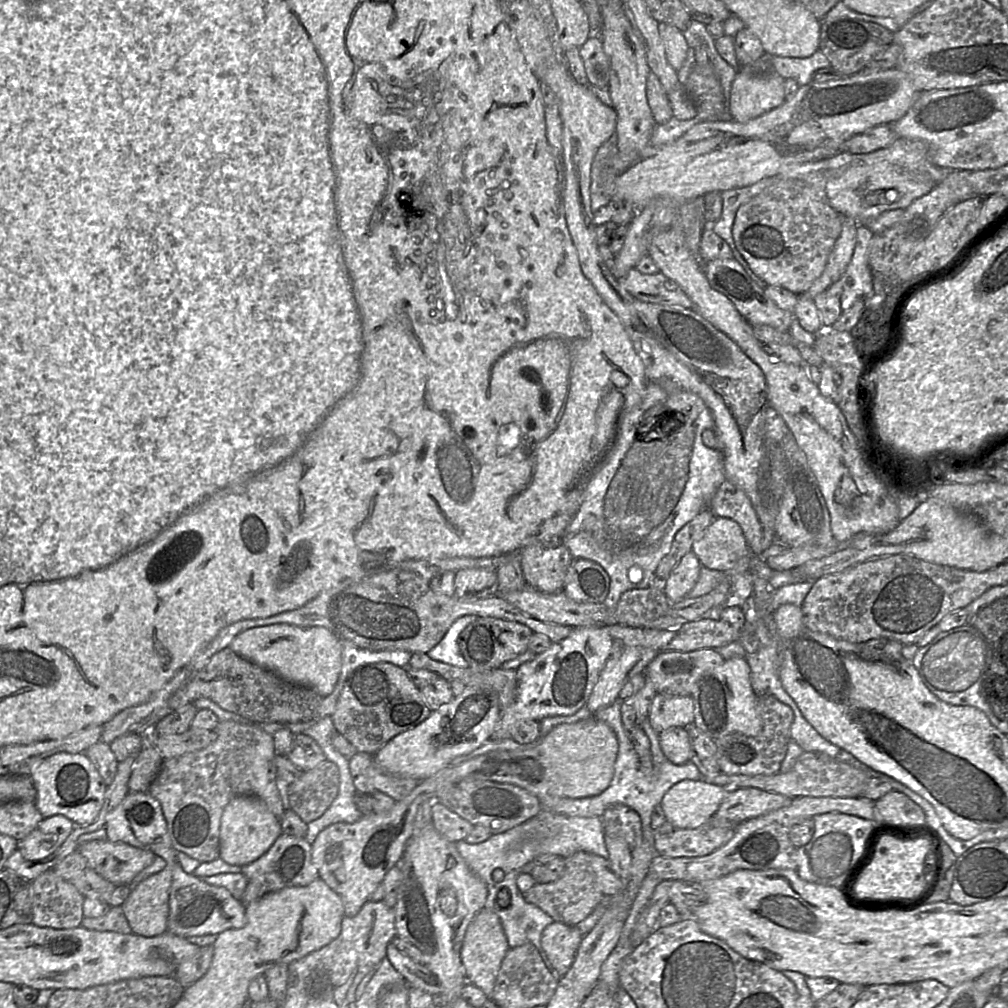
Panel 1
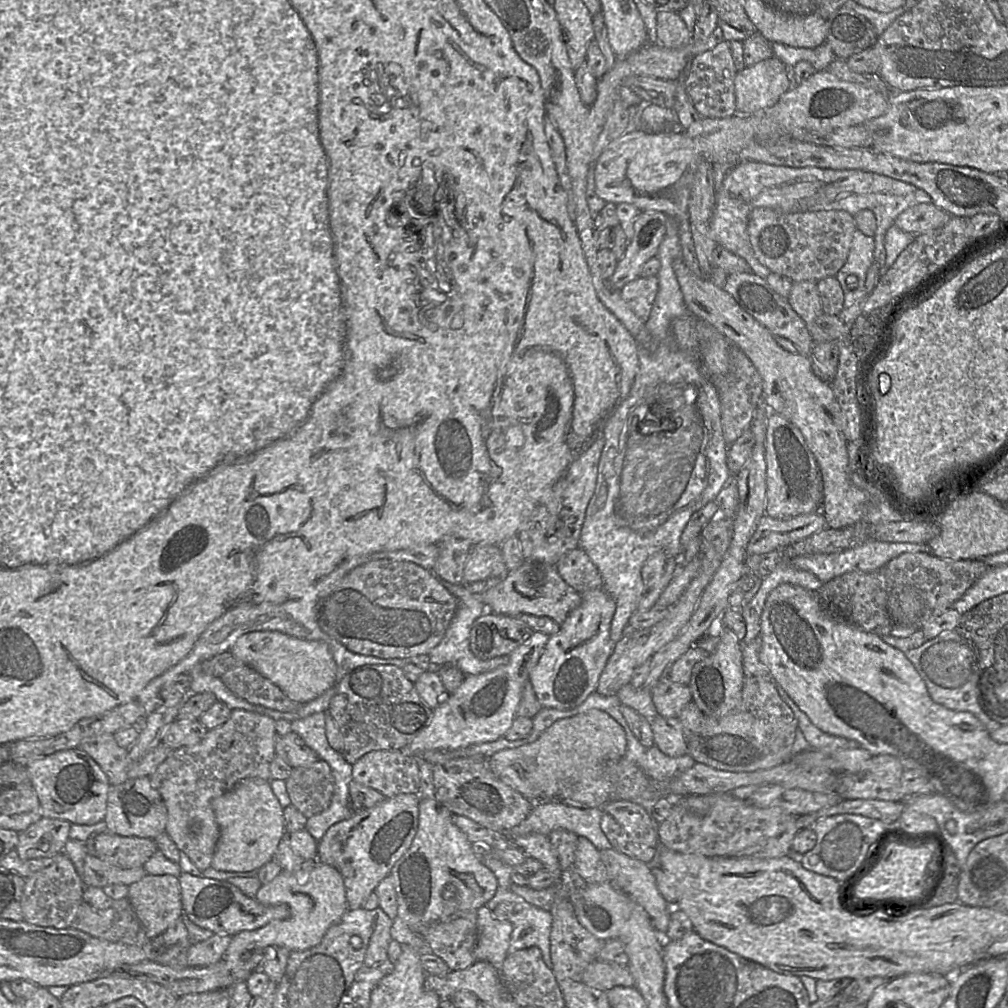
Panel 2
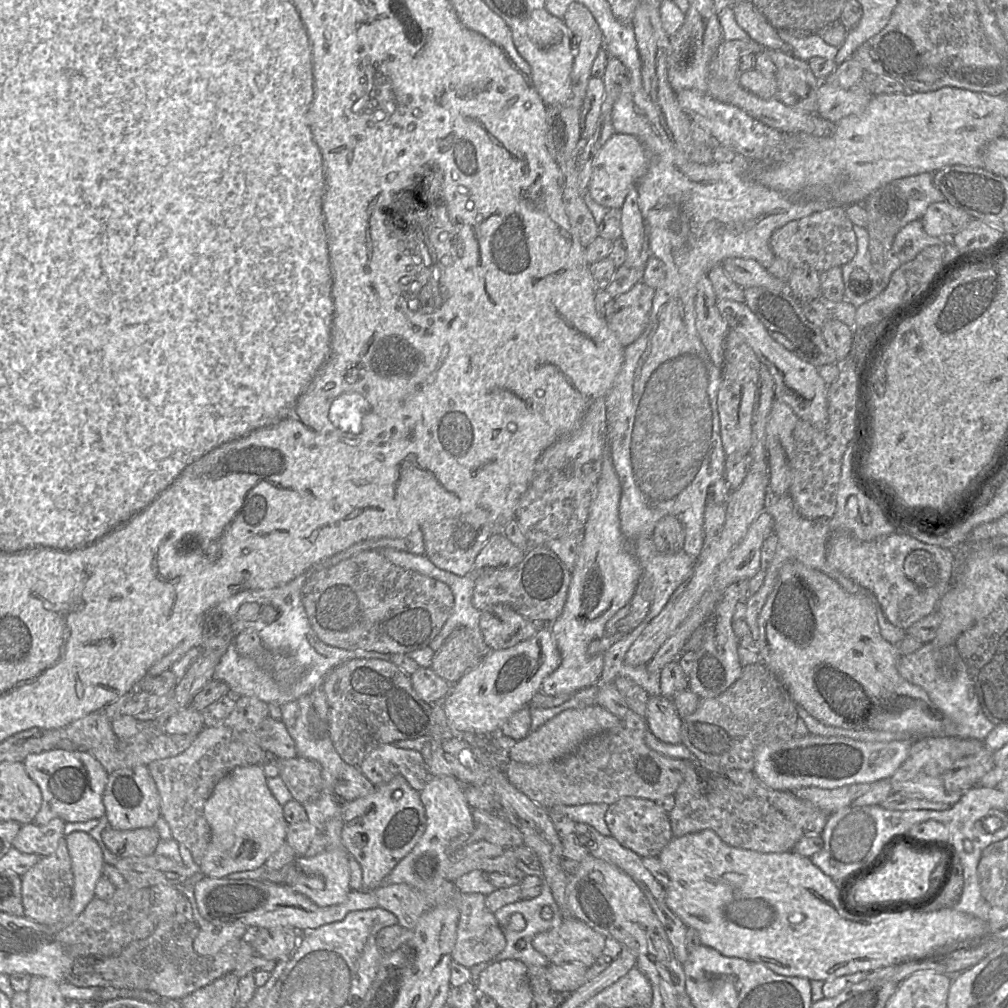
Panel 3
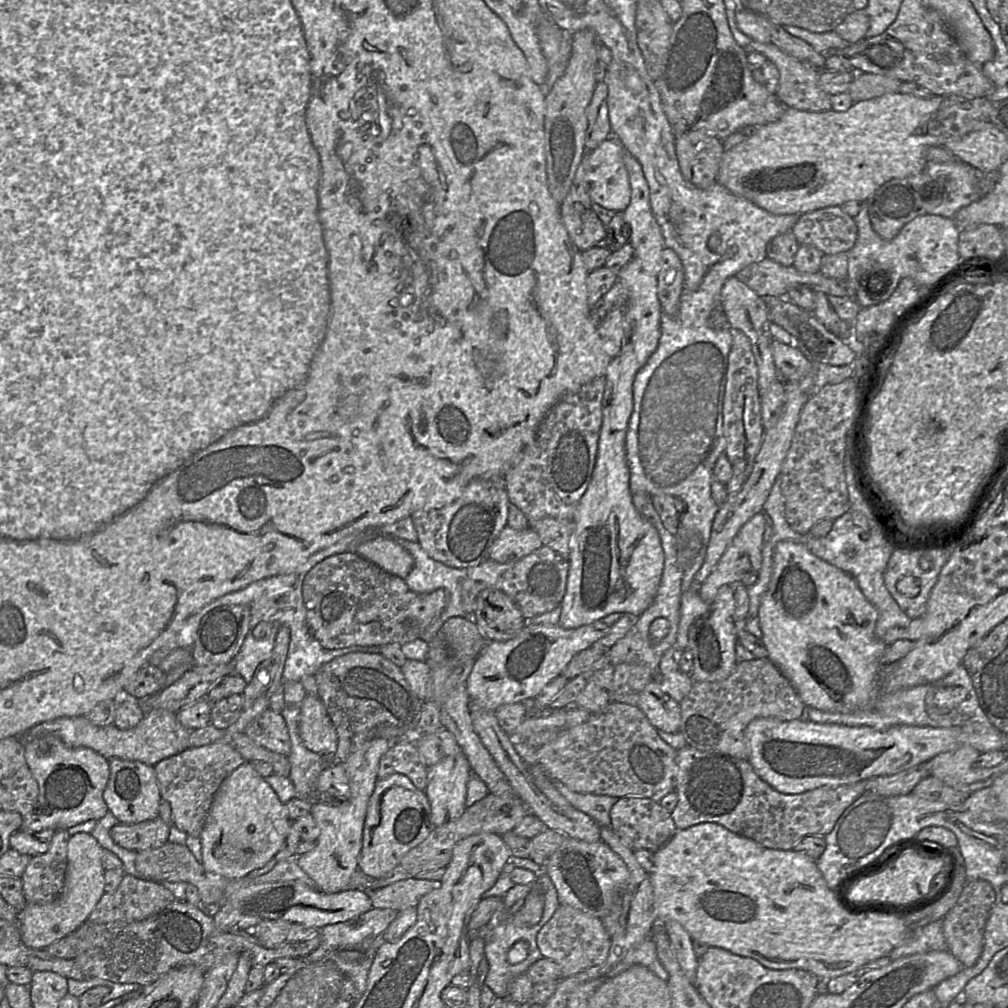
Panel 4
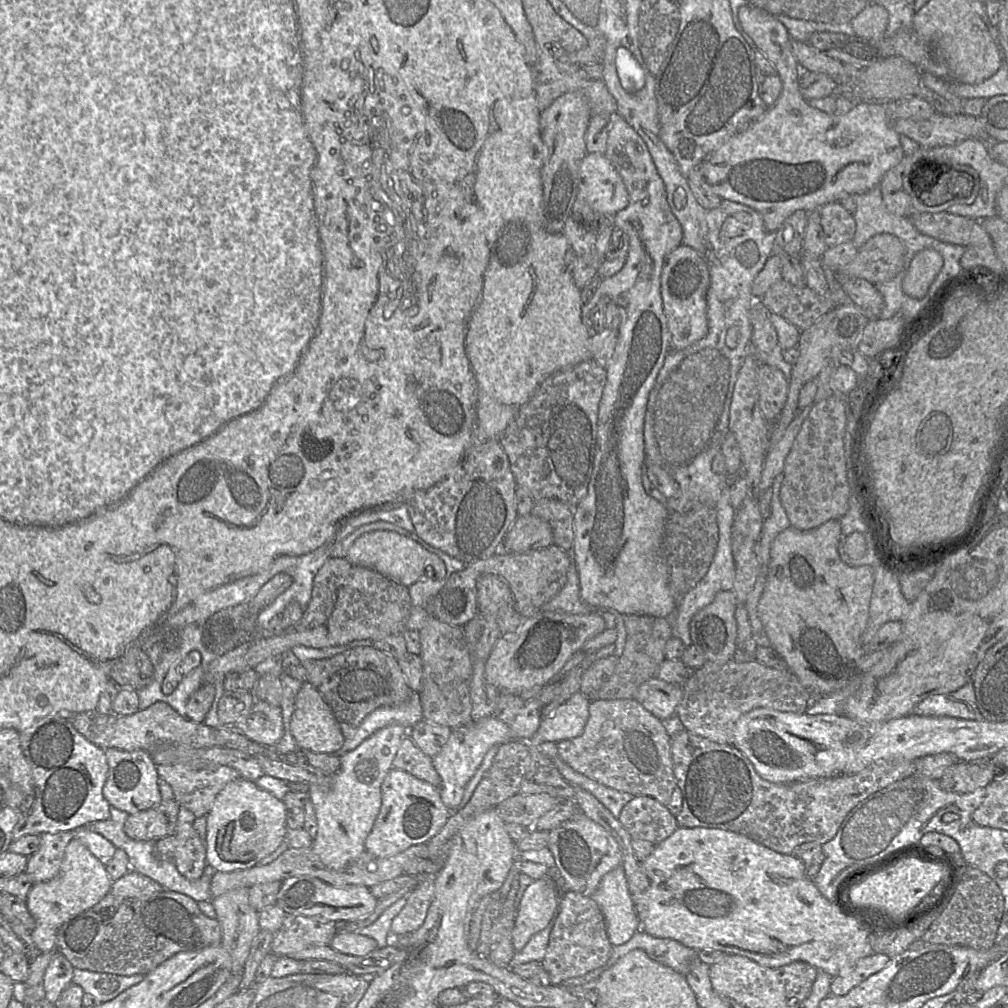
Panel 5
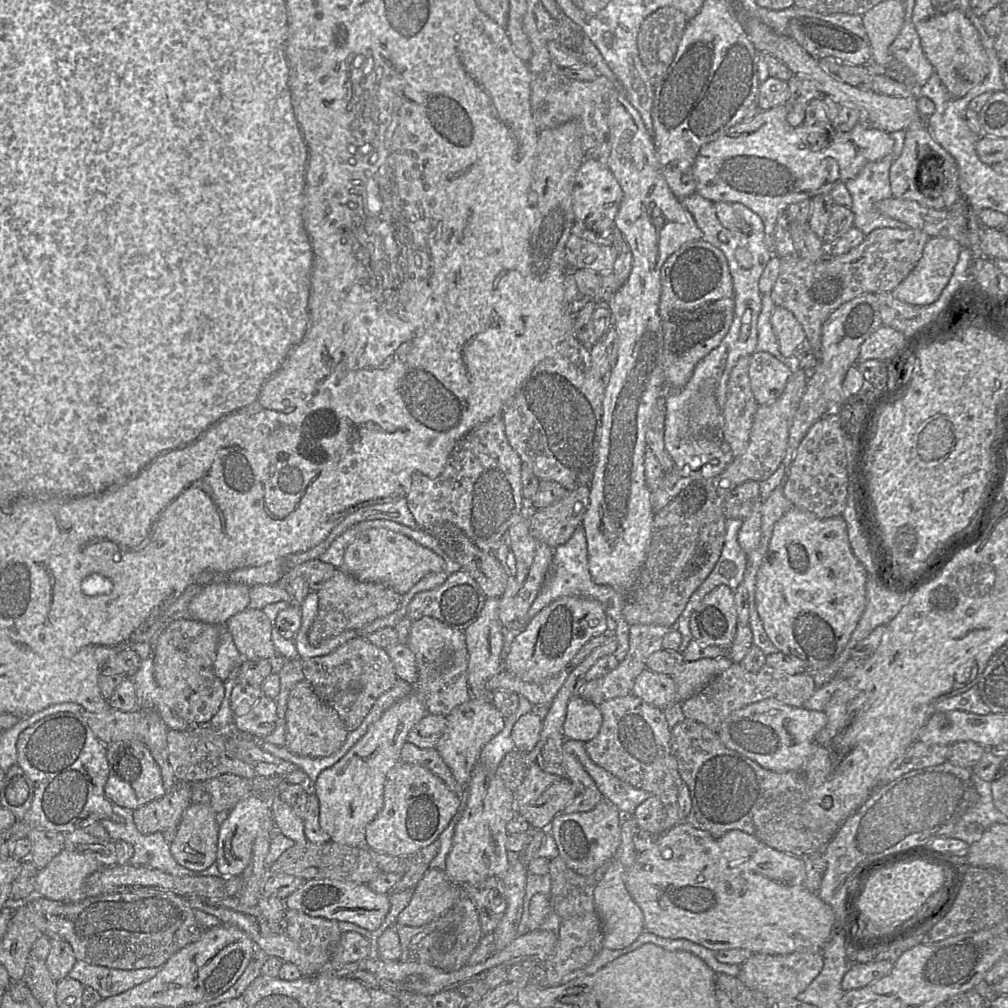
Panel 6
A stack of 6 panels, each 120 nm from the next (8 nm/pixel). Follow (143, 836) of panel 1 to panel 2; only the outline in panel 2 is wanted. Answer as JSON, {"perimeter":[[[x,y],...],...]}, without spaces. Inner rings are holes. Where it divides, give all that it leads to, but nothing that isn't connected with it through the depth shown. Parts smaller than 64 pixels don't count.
{"perimeter":[[[142,776],[118,785],[110,785],[104,821],[109,833],[155,839],[165,832],[167,809],[160,793],[152,786],[150,777]]]}

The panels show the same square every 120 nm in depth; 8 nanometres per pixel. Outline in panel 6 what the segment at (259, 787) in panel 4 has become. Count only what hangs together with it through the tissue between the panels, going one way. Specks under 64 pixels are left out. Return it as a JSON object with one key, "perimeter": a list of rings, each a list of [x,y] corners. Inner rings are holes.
{"perimeter":[[[250,794],[239,801],[228,817],[219,824],[217,858],[215,864],[222,877],[238,877],[250,862],[252,848],[260,829],[275,831],[270,803],[264,798]]]}

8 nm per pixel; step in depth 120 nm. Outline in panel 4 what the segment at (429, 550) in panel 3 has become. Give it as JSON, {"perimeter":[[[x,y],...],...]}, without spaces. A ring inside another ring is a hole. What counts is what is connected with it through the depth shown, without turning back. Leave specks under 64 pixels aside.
{"perimeter":[[[477,478],[467,485],[462,495],[453,503],[440,509],[418,510],[410,517],[417,532],[417,542],[432,559],[452,568],[469,569],[488,558],[493,542],[507,526],[509,505],[503,478]]]}

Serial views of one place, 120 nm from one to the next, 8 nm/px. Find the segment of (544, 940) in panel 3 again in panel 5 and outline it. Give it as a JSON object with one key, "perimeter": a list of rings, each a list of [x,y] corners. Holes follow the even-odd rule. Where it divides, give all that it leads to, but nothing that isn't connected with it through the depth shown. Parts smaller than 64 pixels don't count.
{"perimeter":[[[569,891],[560,899],[557,918],[550,932],[541,964],[549,975],[550,983],[560,985],[567,979],[583,976],[605,965],[611,955],[612,947],[599,906],[591,897]]]}

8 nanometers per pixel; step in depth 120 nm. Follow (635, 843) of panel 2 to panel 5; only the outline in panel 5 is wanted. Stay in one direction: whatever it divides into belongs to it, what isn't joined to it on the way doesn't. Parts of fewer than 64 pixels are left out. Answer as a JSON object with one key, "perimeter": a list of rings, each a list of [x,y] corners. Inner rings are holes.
{"perimeter":[[[635,796],[622,808],[618,820],[632,840],[645,840],[654,845],[679,828],[669,809],[649,796]]]}

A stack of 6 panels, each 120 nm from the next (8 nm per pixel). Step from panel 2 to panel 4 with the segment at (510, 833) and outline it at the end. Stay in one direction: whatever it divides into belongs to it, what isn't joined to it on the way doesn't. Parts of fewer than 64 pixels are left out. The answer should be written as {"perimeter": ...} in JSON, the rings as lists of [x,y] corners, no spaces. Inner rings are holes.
{"perimeter":[[[553,780],[554,786],[577,810],[590,816],[600,827],[610,827],[610,811],[619,798],[608,795],[584,794],[571,791],[563,783]]]}

